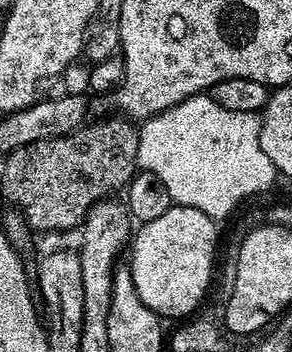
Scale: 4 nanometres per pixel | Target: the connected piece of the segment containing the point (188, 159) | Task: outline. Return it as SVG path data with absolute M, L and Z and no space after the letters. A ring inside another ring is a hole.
M205 93L140 124L137 165L167 185L176 206L199 209L215 221L227 218L244 199L267 190L275 176L273 163L261 148L261 119L223 109Z

